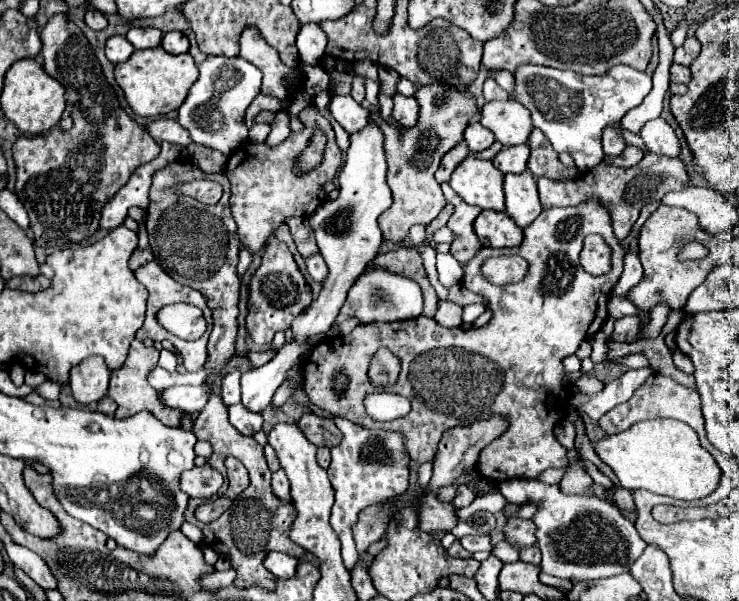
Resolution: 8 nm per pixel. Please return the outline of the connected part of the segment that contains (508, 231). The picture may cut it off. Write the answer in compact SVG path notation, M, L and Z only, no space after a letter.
M482 210L474 222L474 230L480 242L490 248L508 248L522 242L522 230L506 212Z

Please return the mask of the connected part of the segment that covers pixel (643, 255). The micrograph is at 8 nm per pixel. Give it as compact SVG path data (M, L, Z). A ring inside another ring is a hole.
M662 204L642 226L640 230L640 238L638 238L638 246L640 246L640 262L644 266L644 280L632 288L628 300L632 300L638 308L640 308L641 316L639 318L641 328L648 322L648 315L650 308L654 308L658 302L668 302L668 306L672 310L678 310L678 308L684 308L686 304L686 298L690 296L690 292L694 288L698 288L708 272L716 266L718 258L720 258L720 252L718 252L718 246L716 242L712 242L710 238L706 240L708 236L698 228L698 222L696 222L696 214L684 210L684 208L676 208L676 206L666 206ZM676 238L684 238L686 242L692 242L692 240L698 240L698 242L704 242L708 248L710 248L710 254L698 262L680 262L676 258L676 254L682 250L678 244L676 244Z

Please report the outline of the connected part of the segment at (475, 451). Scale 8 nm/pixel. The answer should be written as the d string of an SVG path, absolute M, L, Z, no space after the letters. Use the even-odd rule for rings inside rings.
M490 416L488 420L476 420L468 426L456 426L456 428L450 428L448 432L444 432L440 446L438 446L438 456L434 460L434 474L432 474L428 490L436 492L440 486L452 484L464 470L474 468L482 448L488 446L492 440L500 438L506 430L508 430L508 420L504 416Z

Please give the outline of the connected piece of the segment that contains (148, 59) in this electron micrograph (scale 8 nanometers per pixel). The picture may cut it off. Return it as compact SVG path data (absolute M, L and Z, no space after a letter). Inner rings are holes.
M124 36L108 38L106 58L112 64L118 64L114 68L114 78L116 78L116 84L124 90L128 106L132 108L134 114L144 116L144 118L164 116L176 110L186 98L190 86L198 80L198 68L188 52L174 56L174 54L164 52L160 46L150 48L150 50L134 50L132 44L128 44Z

